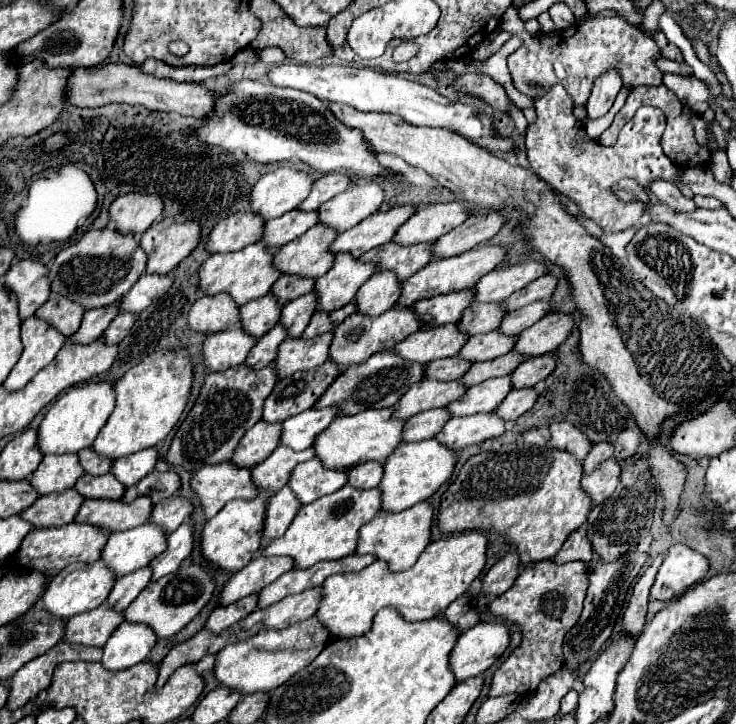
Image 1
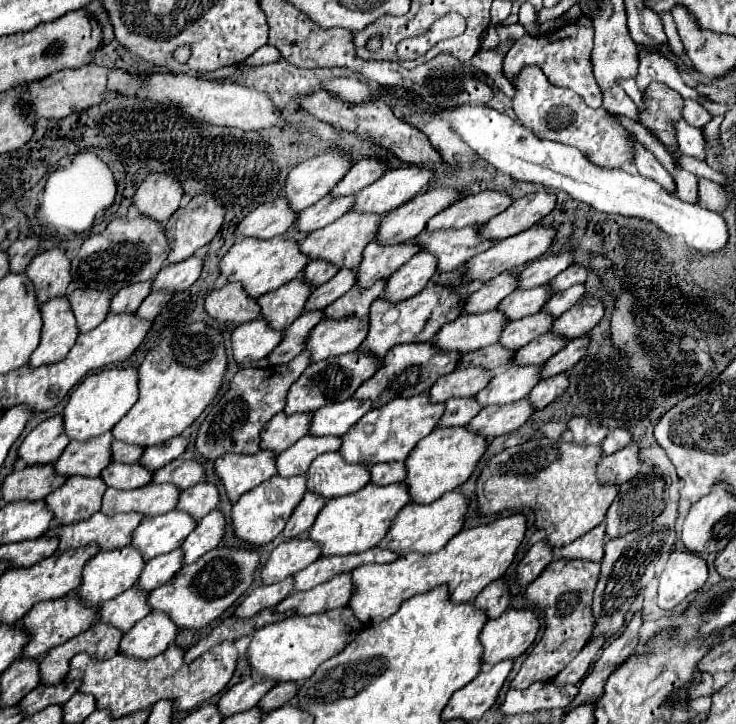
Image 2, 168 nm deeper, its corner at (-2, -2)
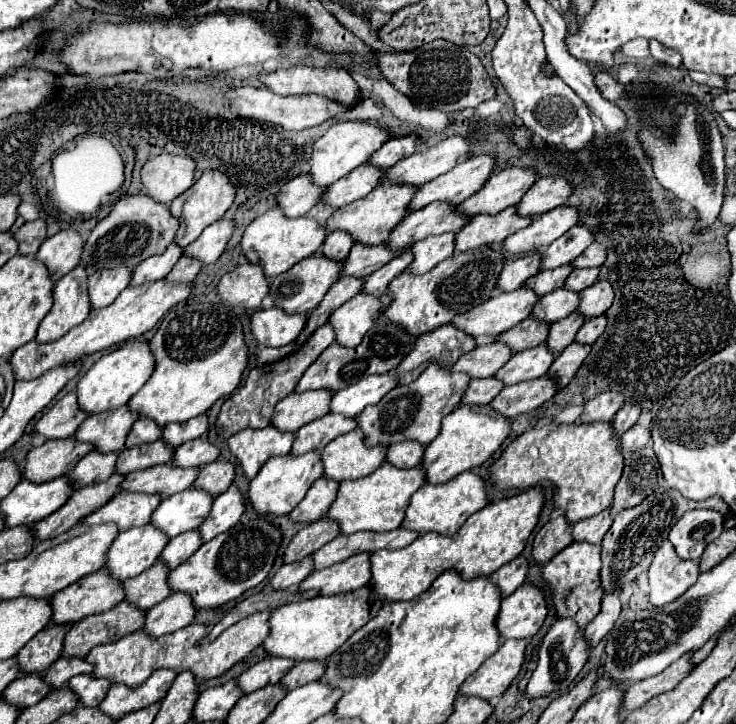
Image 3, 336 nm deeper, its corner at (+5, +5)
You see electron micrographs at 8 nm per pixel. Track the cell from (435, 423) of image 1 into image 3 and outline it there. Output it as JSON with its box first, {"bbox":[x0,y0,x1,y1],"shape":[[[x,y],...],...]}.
{"bbox":[463,376,503,404],"shape":[[[495,376],[475,378],[463,396],[463,404],[489,404],[503,390],[503,386],[503,380]]]}

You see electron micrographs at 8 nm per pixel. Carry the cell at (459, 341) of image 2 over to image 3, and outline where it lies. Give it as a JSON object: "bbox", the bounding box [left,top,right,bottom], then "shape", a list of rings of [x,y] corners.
{"bbox":[453,288,539,336],"shape":[[[519,288],[501,292],[499,296],[475,306],[467,314],[453,320],[459,330],[471,336],[499,336],[531,316],[531,310],[539,302],[539,296],[531,288]]]}

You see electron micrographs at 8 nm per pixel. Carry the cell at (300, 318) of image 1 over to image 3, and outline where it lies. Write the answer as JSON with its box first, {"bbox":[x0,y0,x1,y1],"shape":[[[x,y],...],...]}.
{"bbox":[343,244,407,278],"shape":[[[375,244],[375,246],[353,246],[351,254],[345,260],[343,276],[357,276],[363,278],[367,274],[373,274],[379,270],[379,266],[385,266],[391,262],[391,258],[397,258],[407,250],[387,250],[387,244]]]}

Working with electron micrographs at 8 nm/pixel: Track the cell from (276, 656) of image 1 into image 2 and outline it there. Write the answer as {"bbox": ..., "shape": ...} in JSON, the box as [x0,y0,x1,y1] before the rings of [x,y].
{"bbox":[246,607,364,683],"shape":[[[338,607],[308,617],[288,617],[258,629],[248,645],[246,657],[252,673],[258,673],[260,677],[266,677],[276,683],[302,683],[318,669],[318,665],[338,655],[352,641],[352,637],[358,637],[362,629],[364,625],[358,623],[358,619],[348,607]]]}

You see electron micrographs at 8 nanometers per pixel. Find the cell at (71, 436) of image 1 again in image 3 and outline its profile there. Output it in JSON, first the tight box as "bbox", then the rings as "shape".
{"bbox":[77,340,155,414],"shape":[[[131,340],[125,342],[121,348],[105,354],[79,382],[77,386],[77,396],[79,396],[79,406],[87,414],[99,414],[105,410],[115,410],[123,404],[129,402],[129,398],[139,392],[145,382],[151,378],[155,368],[155,358],[149,350],[147,340]]]}

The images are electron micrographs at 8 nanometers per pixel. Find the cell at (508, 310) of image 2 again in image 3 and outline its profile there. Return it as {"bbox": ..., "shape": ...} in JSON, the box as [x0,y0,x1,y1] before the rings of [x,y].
{"bbox":[525,264,575,296],"shape":[[[567,264],[567,266],[555,268],[555,270],[543,270],[543,272],[539,272],[537,276],[529,278],[525,286],[533,288],[539,296],[549,294],[551,290],[557,290],[557,288],[561,288],[561,286],[563,286],[563,282],[565,282],[565,280],[567,280],[567,276],[573,272],[573,268],[575,268],[575,266]]]}

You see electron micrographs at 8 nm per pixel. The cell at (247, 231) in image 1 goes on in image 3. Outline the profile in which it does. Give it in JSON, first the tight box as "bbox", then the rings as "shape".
{"bbox":[277,174,323,218],"shape":[[[303,174],[289,180],[281,188],[277,194],[277,204],[289,218],[305,216],[319,202],[319,194],[323,194],[323,190],[323,186],[315,186],[311,182],[309,174]]]}

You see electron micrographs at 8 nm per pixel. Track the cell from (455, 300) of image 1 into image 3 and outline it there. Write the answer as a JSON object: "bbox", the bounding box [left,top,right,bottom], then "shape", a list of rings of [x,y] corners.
{"bbox":[499,252,543,292],"shape":[[[541,252],[517,258],[513,264],[507,264],[499,276],[499,288],[509,292],[509,290],[517,290],[519,286],[523,286],[527,282],[527,278],[539,274],[539,262],[543,260]]]}

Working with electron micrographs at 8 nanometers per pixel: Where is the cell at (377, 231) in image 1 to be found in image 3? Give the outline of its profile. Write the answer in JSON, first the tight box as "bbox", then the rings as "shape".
{"bbox":[411,154,497,210],"shape":[[[481,154],[461,160],[453,170],[427,182],[427,186],[421,186],[421,190],[413,196],[411,210],[419,210],[437,200],[447,200],[447,202],[467,200],[471,194],[483,188],[495,166],[497,160],[491,154]]]}

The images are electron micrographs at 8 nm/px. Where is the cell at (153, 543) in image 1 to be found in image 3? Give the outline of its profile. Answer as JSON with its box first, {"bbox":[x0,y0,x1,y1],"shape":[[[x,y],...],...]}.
{"bbox":[151,486,215,538],"shape":[[[191,486],[179,494],[165,498],[151,516],[151,524],[155,524],[171,538],[181,532],[195,530],[209,516],[213,500],[215,498],[203,488]]]}

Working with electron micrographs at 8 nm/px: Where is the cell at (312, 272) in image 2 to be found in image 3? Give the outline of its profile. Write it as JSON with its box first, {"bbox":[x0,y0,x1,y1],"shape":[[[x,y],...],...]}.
{"bbox":[321,230,355,260],"shape":[[[335,230],[327,236],[321,252],[323,256],[327,258],[333,258],[333,260],[345,260],[347,258],[347,252],[351,250],[355,242],[351,242],[351,236],[349,234],[343,234],[343,230]]]}

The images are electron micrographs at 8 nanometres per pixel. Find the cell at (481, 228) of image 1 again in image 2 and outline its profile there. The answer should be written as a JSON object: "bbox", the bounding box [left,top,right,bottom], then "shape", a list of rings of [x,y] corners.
{"bbox":[480,191,556,241],"shape":[[[548,191],[532,193],[522,199],[516,199],[504,213],[498,213],[488,223],[480,227],[480,237],[498,241],[522,233],[546,217],[556,205],[556,197]]]}

